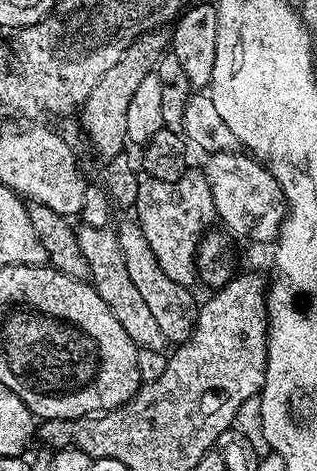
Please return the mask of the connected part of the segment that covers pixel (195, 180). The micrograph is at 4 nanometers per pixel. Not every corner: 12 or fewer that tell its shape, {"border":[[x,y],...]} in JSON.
{"border":[[205,171],[139,175],[136,222],[172,282],[193,285],[218,220]]}

